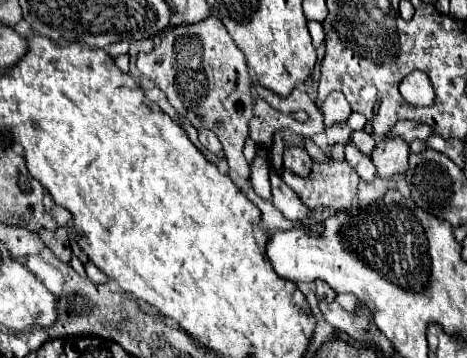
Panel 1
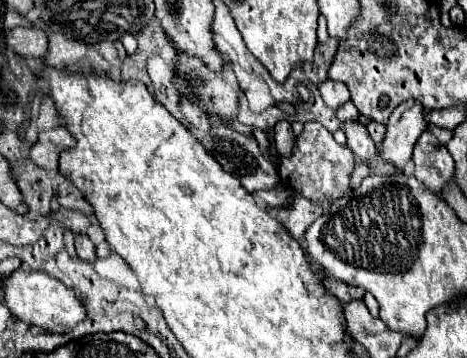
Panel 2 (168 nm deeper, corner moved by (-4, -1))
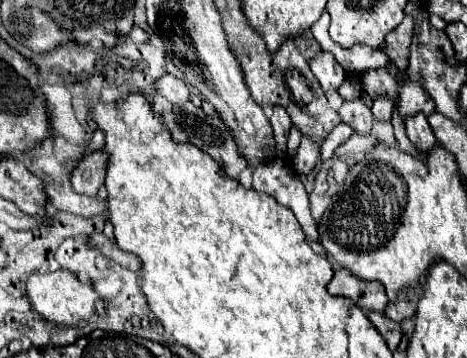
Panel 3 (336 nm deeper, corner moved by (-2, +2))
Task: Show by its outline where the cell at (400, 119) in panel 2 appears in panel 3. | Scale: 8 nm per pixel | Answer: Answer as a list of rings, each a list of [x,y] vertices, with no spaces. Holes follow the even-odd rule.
[[[409,81],[407,85],[401,87],[401,97],[399,97],[399,113],[403,117],[413,115],[413,113],[425,113],[431,115],[435,111],[435,103],[431,101],[431,97],[427,95],[427,91],[419,85],[415,85],[415,81]]]

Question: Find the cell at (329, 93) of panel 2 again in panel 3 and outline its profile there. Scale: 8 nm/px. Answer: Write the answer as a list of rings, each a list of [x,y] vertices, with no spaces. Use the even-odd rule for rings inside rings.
[[[319,51],[311,61],[311,71],[315,73],[315,77],[319,79],[323,91],[329,91],[329,89],[337,89],[343,79],[345,79],[345,71],[341,65],[337,65],[335,57],[329,53],[329,51]]]

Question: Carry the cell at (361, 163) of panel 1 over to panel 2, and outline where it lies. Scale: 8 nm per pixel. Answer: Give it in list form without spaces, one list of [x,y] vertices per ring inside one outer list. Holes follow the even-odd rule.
[[[345,122],[345,134],[347,134],[347,146],[353,150],[353,154],[363,160],[371,162],[377,156],[377,148],[371,142],[367,128],[361,122]]]

